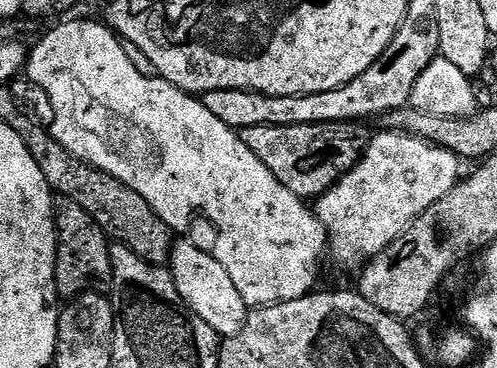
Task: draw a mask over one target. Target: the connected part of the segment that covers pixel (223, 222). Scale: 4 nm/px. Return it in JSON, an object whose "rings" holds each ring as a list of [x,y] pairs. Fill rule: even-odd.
{"rings":[[[70,19],[56,22],[56,27],[36,47],[30,48],[25,64],[25,75],[51,102],[51,136],[70,155],[76,155],[90,167],[117,177],[117,181],[141,193],[153,213],[157,213],[172,232],[189,230],[194,215],[203,214],[209,219],[219,230],[213,246],[215,260],[229,273],[247,308],[270,307],[273,303],[312,294],[317,287],[315,282],[319,279],[323,255],[325,259],[329,251],[327,231],[314,210],[289,193],[253,154],[253,149],[245,145],[242,134],[205,109],[202,98],[189,95],[164,79],[145,77],[141,69],[129,61],[124,40],[106,22]]]}

